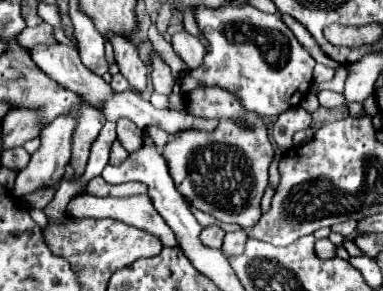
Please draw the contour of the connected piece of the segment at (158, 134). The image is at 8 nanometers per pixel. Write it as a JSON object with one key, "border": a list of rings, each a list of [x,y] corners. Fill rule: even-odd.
{"border":[[[157,125],[149,127],[149,129],[147,129],[147,133],[149,133],[149,137],[153,139],[153,143],[155,143],[159,149],[163,149],[163,147],[165,147],[165,143],[169,141],[167,131],[163,131],[163,129],[161,129],[161,127],[157,127]]]}

